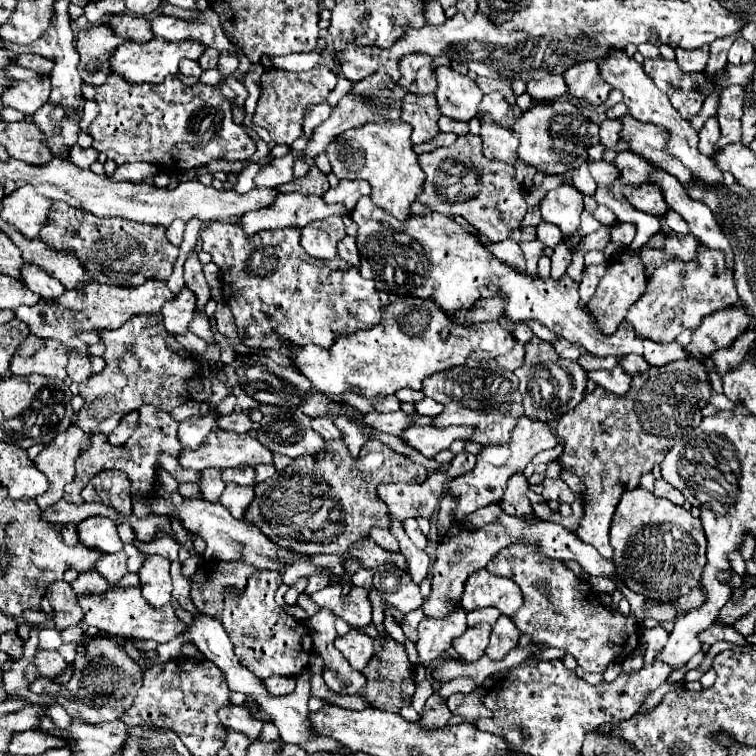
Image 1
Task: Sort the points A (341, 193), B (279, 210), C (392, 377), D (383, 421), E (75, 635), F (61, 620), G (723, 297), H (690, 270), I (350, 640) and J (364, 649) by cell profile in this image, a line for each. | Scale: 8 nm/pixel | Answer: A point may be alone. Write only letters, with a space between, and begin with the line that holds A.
A
B
C
D
E
F
G H
I J

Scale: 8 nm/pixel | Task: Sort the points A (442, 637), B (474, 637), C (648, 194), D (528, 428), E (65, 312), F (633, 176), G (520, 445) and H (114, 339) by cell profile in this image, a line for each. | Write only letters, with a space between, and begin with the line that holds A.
A
B
C
D G
E
F
H

